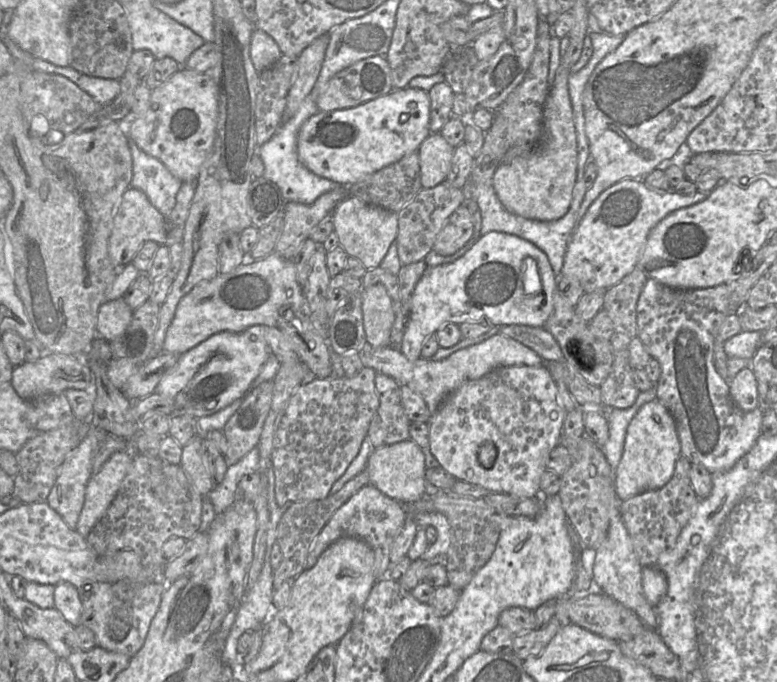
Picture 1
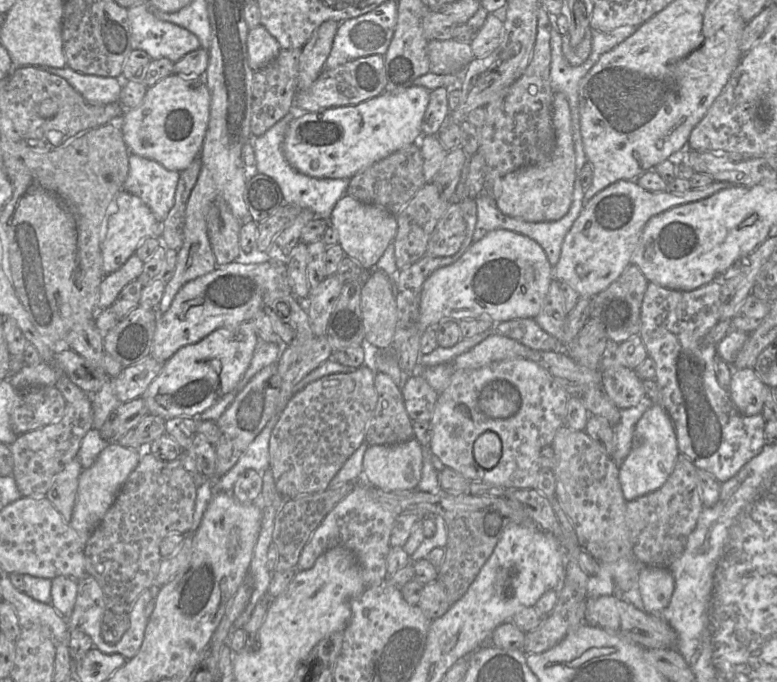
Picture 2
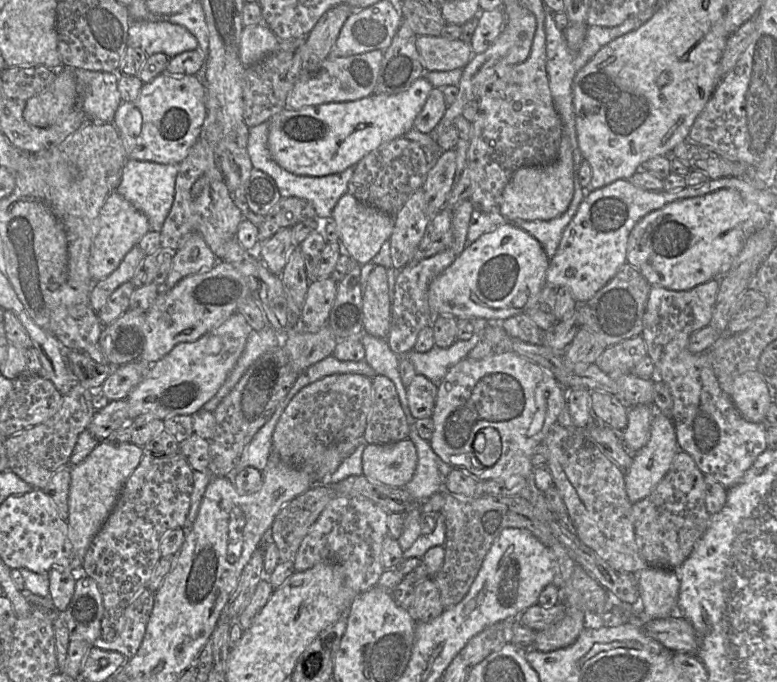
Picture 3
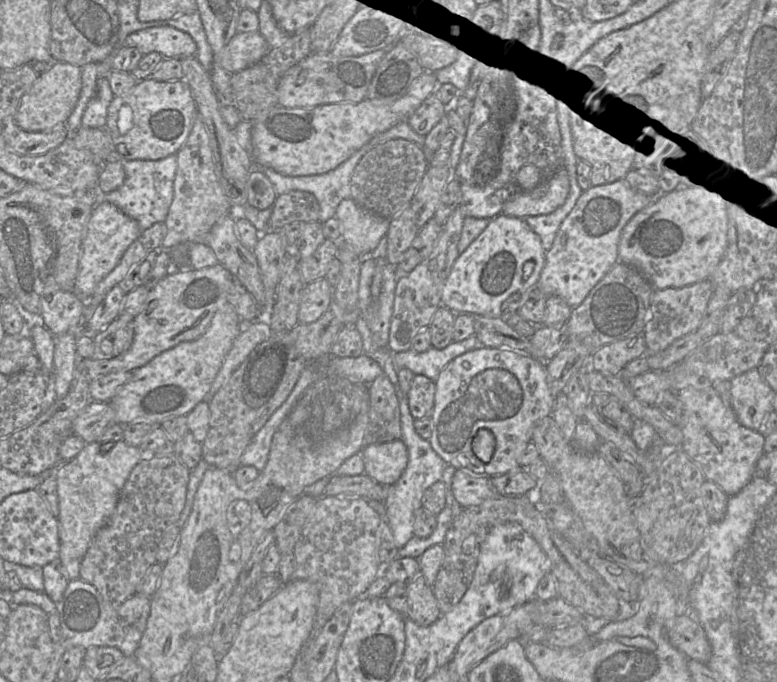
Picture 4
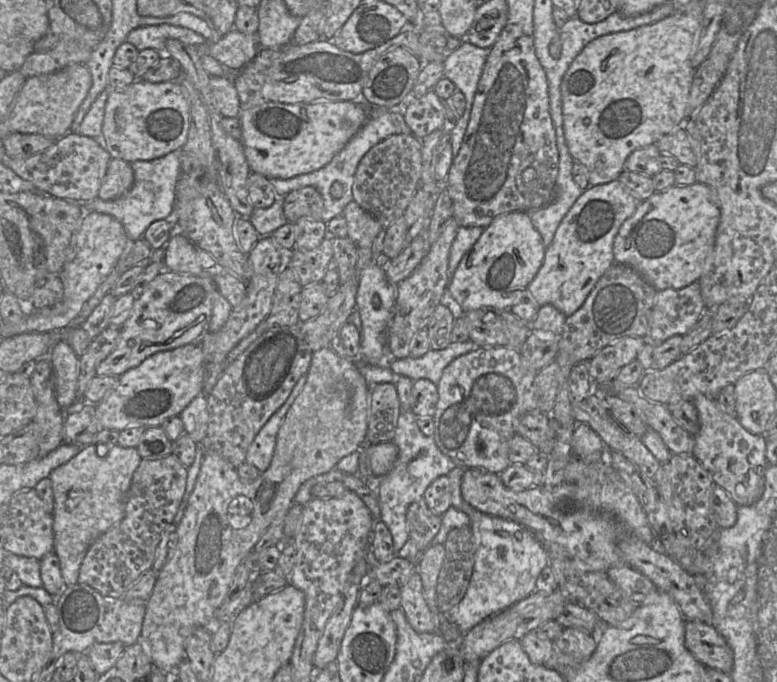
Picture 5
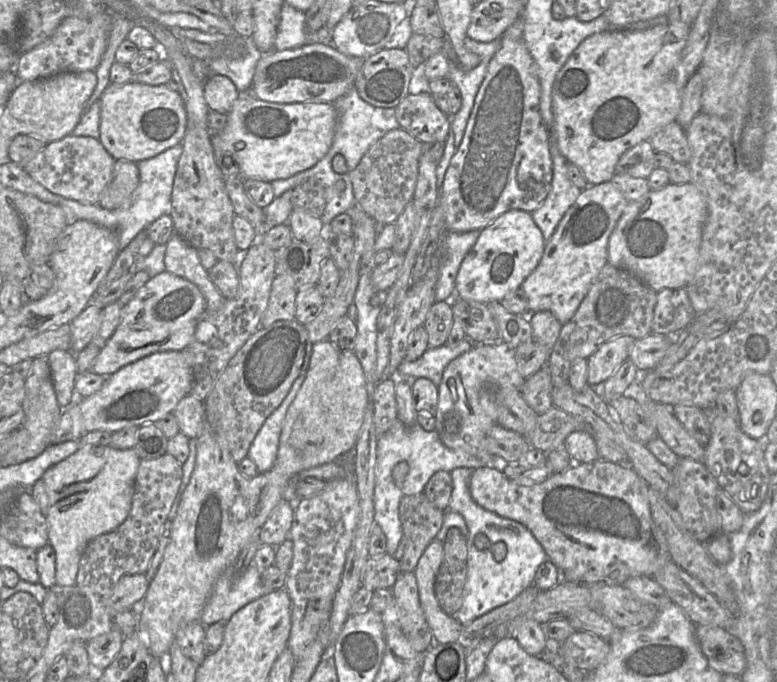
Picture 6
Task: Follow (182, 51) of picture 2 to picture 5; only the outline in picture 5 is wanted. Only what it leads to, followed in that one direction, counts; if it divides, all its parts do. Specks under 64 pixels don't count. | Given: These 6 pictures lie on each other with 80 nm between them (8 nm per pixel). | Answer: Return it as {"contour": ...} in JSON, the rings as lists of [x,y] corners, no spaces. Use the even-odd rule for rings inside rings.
{"contour":[[[172,25],[138,27],[129,33],[126,41],[134,45],[138,51],[154,49],[164,54],[168,39],[176,39],[192,46],[200,46],[206,42],[206,39],[200,34],[187,28]]]}

